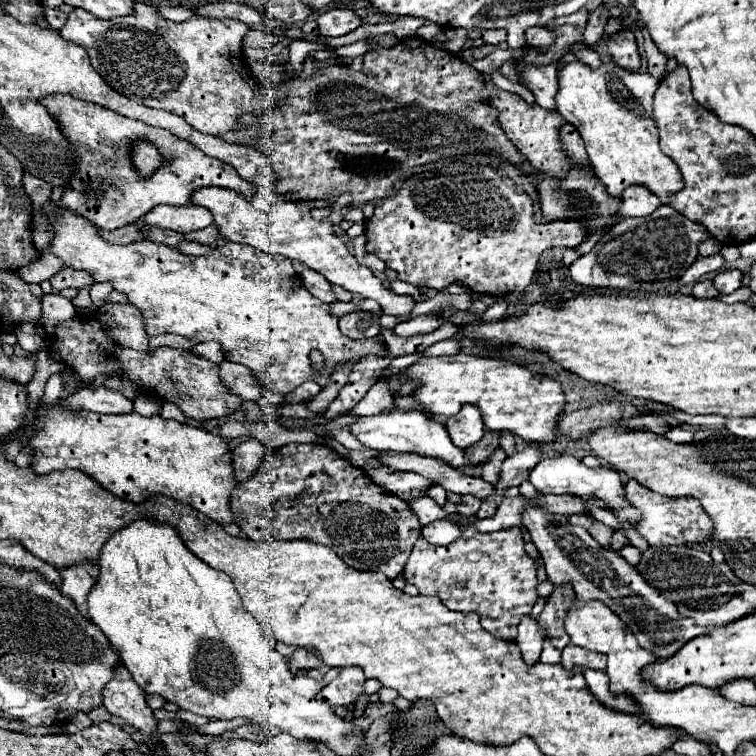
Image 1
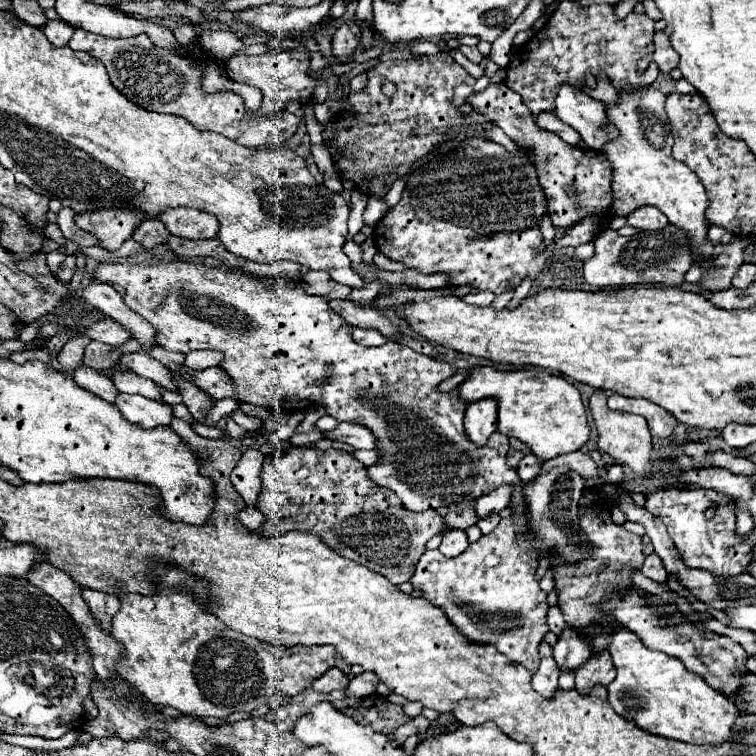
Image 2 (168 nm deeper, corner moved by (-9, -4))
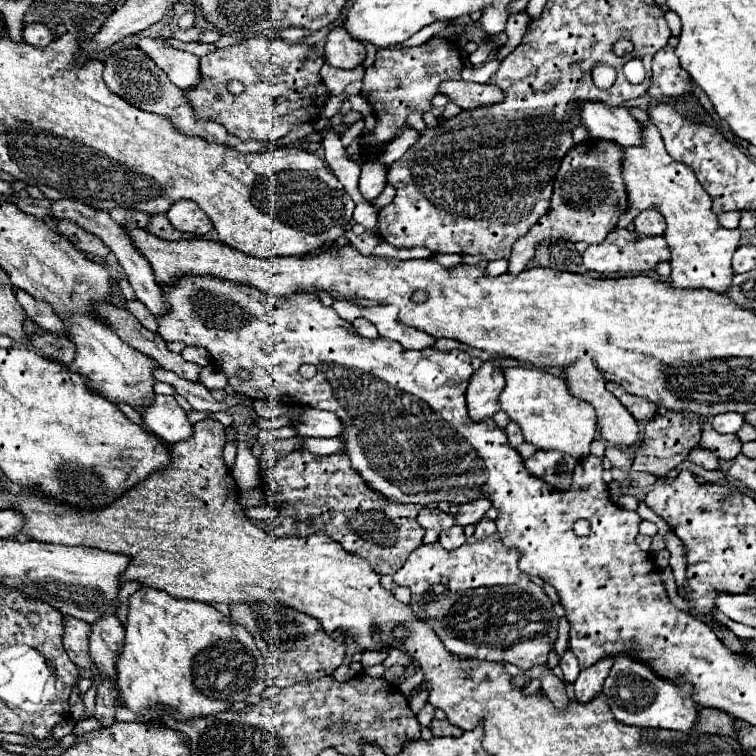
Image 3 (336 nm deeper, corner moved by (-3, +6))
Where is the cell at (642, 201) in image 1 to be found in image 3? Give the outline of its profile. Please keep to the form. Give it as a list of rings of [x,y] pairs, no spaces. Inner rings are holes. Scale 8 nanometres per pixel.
[[[641,211],[635,219],[635,231],[641,237],[657,237],[665,233],[665,221],[657,211]]]

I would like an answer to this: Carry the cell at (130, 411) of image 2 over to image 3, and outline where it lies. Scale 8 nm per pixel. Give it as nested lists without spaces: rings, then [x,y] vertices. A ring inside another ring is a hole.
[[[155,395],[153,405],[147,409],[147,413],[143,413],[143,421],[167,445],[187,441],[193,429],[187,411],[177,405],[175,397],[165,395]]]

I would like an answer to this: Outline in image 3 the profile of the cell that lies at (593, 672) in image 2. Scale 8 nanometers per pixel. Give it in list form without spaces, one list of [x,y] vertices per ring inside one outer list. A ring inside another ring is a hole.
[[[607,657],[607,659],[601,659],[599,663],[583,669],[583,671],[579,673],[577,681],[573,683],[573,687],[575,687],[575,697],[577,697],[579,703],[587,703],[587,701],[591,701],[595,695],[601,693],[603,681],[605,681],[605,677],[609,675],[611,667],[613,667],[613,659]]]

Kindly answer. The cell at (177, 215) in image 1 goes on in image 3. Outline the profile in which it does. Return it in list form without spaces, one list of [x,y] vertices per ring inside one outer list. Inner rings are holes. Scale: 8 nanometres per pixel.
[[[177,201],[169,211],[167,211],[167,217],[171,221],[171,225],[177,229],[177,231],[183,231],[183,233],[195,233],[195,235],[205,235],[213,229],[209,217],[205,217],[205,213],[199,209],[199,205],[195,205],[193,201]]]

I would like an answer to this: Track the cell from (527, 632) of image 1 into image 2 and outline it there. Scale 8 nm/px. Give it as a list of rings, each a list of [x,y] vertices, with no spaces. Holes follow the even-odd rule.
[[[541,641],[539,657],[541,657],[541,665],[539,665],[537,673],[533,675],[533,689],[549,699],[553,695],[553,691],[559,689],[559,685],[557,685],[559,667],[557,667],[557,663],[553,663],[553,651],[551,651],[549,643]]]

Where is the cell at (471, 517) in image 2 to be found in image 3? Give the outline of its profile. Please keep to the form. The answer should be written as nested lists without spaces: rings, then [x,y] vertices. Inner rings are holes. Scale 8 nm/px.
[[[423,507],[423,509],[417,513],[417,523],[419,523],[423,529],[441,531],[441,529],[453,527],[453,525],[455,525],[455,517],[449,515],[449,513],[443,513],[443,511],[439,511],[439,509]]]

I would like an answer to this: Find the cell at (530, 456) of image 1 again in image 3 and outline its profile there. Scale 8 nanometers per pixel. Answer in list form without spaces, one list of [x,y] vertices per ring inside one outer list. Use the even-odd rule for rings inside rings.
[[[479,499],[479,501],[471,501],[467,505],[461,505],[457,515],[455,515],[455,523],[465,527],[465,525],[475,525],[483,515],[485,511],[491,507],[491,501],[489,499]]]

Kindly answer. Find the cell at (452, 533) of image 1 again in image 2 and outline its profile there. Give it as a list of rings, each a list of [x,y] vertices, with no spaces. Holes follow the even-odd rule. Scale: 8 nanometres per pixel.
[[[447,531],[447,533],[443,533],[439,551],[447,557],[455,557],[455,555],[463,553],[467,549],[467,545],[469,545],[469,541],[467,541],[465,531]]]

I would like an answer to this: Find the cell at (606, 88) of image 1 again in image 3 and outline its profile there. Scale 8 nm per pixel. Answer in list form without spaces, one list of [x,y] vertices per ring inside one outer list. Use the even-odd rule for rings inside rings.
[[[653,123],[643,125],[643,145],[627,147],[623,161],[623,177],[627,183],[629,207],[655,209],[667,221],[665,241],[671,249],[671,285],[679,289],[705,287],[711,291],[727,293],[733,281],[731,257],[739,247],[741,231],[721,227],[717,215],[711,209],[711,197],[697,181],[695,173],[671,159],[661,141],[661,133]]]

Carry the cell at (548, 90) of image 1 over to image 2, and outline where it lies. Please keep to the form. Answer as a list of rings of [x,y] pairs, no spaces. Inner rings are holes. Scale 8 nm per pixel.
[[[565,83],[557,91],[555,115],[571,125],[591,149],[599,149],[617,135],[617,131],[605,123],[605,105]]]

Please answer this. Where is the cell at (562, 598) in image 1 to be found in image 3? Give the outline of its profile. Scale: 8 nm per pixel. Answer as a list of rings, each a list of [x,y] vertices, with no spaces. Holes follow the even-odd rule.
[[[569,649],[563,657],[561,657],[561,663],[559,663],[561,671],[563,671],[563,679],[565,683],[575,683],[577,675],[579,675],[579,663],[577,663],[577,657],[573,655],[573,651]]]

